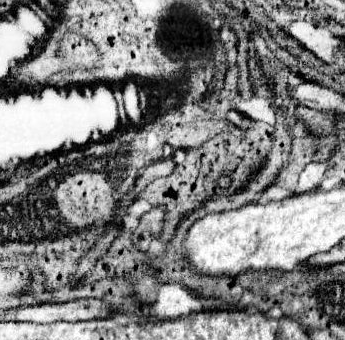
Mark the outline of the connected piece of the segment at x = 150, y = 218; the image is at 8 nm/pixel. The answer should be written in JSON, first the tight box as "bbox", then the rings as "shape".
{"bbox":[133,208,165,252],"shape":[[[161,208],[149,210],[149,212],[141,218],[141,222],[139,222],[139,226],[137,226],[135,234],[133,234],[133,244],[135,244],[139,250],[147,252],[151,240],[155,240],[155,238],[161,236],[163,222],[165,222],[165,210],[161,210]]]}

